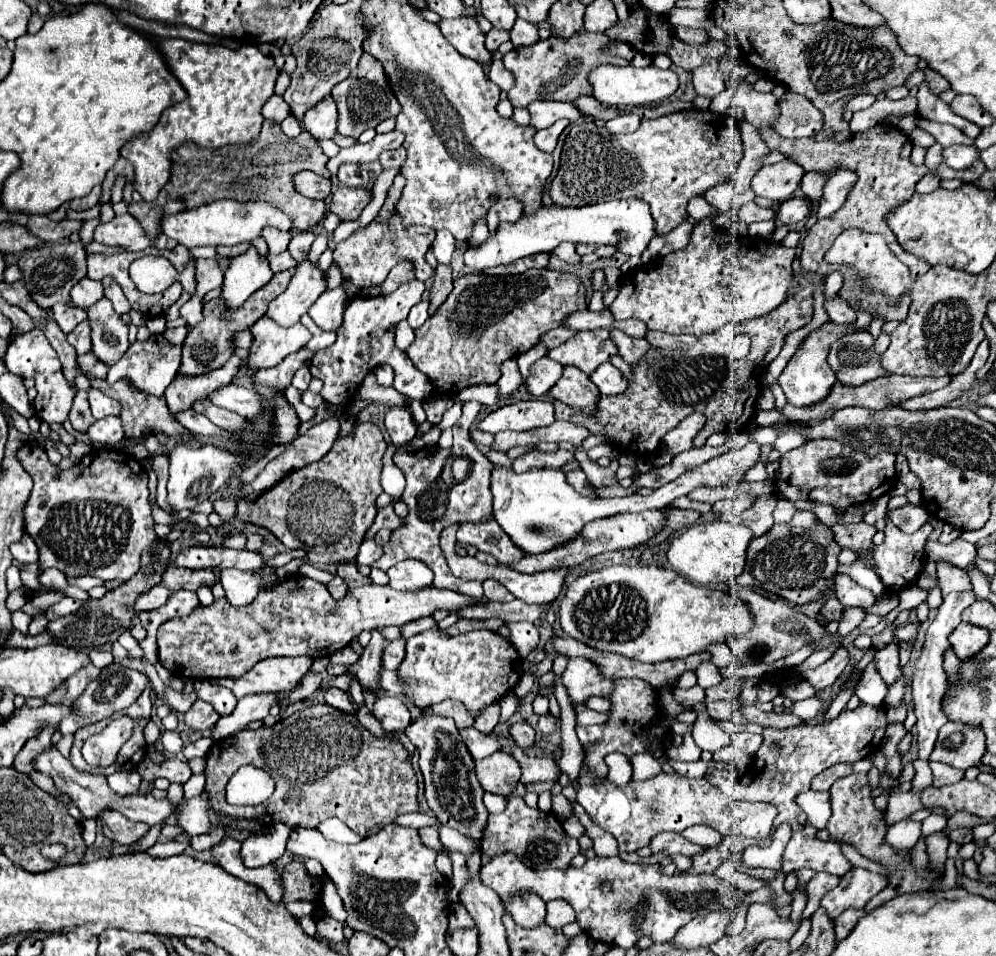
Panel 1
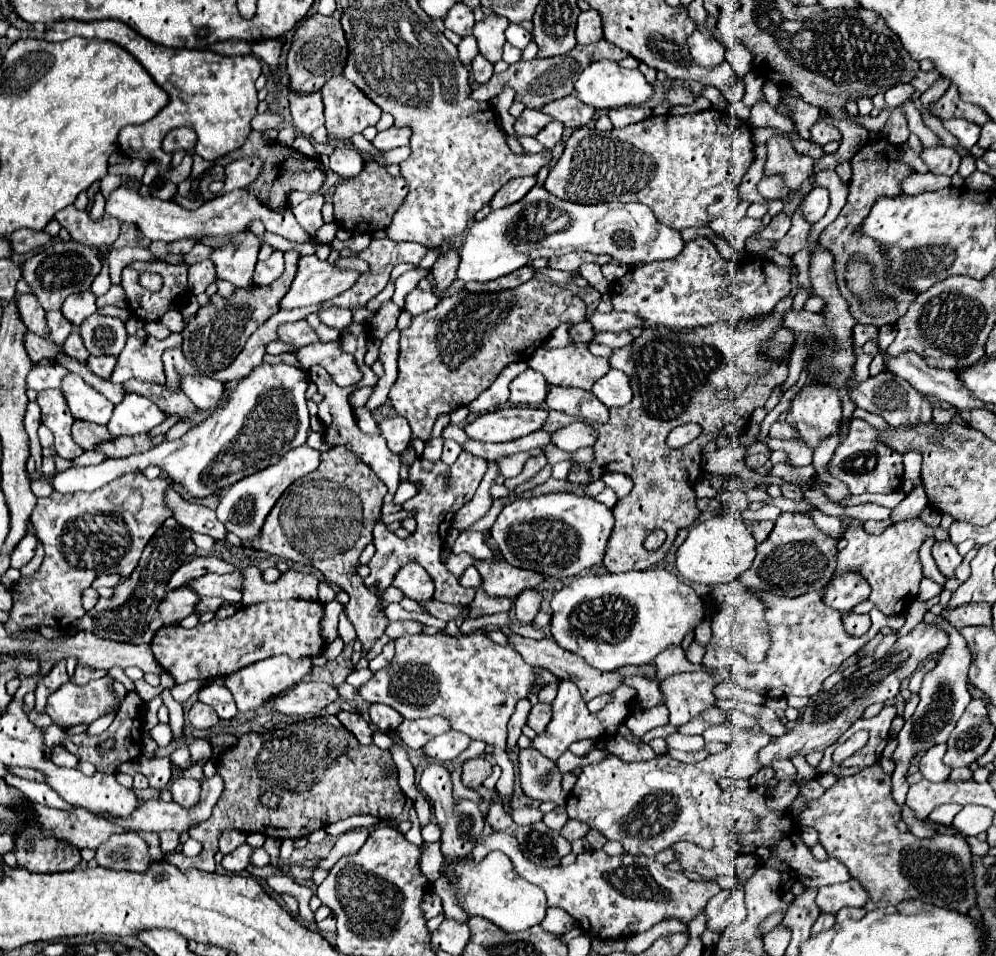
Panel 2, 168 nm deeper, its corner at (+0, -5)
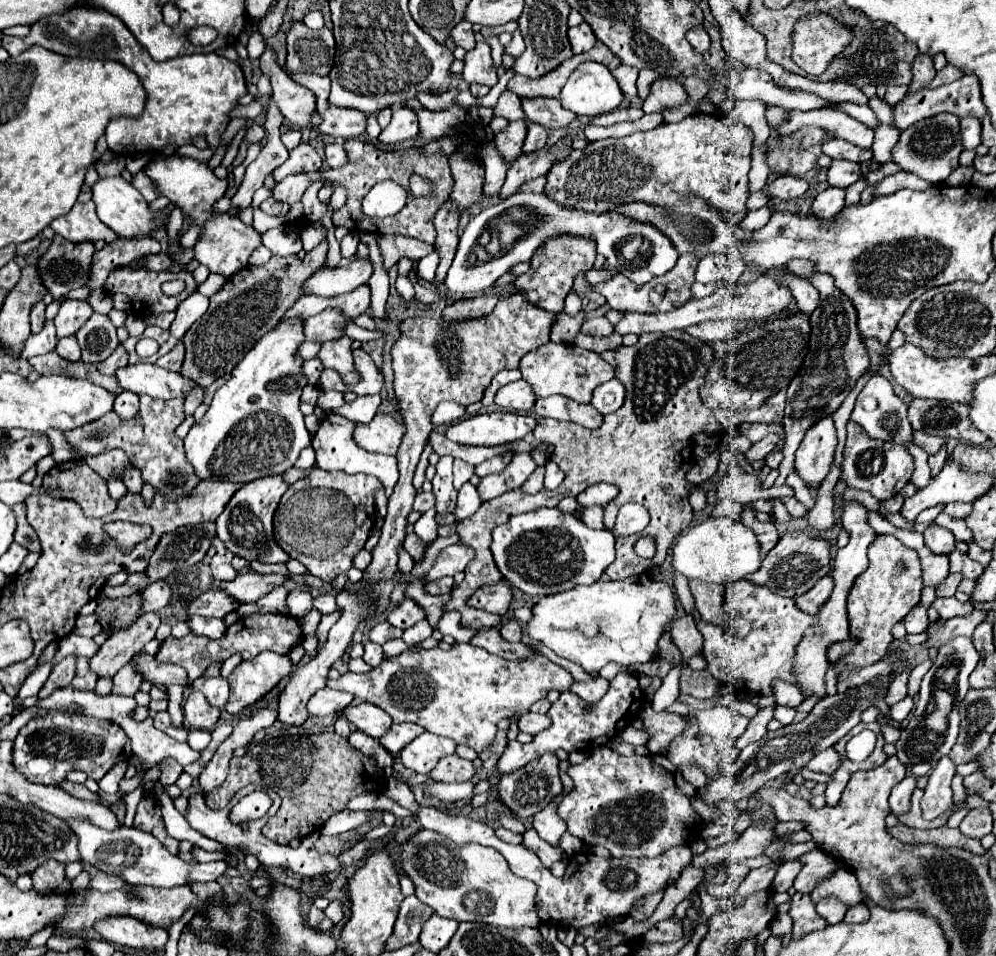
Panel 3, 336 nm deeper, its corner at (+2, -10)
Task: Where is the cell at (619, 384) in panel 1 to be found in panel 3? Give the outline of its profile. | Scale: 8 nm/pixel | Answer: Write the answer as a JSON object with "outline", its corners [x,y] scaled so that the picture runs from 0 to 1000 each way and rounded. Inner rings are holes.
{"outline":[[[613,396],[609,401],[603,401],[595,409],[593,424],[603,434],[609,434],[609,432],[617,432],[626,424],[626,419],[628,419],[628,405],[619,396]]]}

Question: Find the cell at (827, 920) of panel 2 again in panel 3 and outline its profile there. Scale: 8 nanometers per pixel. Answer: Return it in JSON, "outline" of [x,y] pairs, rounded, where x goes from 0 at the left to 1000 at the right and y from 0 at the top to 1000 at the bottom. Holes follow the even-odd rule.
{"outline":[[[828,940],[828,942],[820,945],[820,955],[822,955],[832,968],[844,965],[848,953],[850,953],[850,947],[846,947],[846,945],[840,942],[840,940]]]}

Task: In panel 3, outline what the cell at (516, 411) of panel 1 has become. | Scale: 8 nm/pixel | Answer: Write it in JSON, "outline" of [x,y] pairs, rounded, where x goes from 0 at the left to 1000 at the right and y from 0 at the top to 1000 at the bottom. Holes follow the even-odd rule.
{"outline":[[[495,430],[455,442],[447,455],[449,459],[465,465],[505,465],[525,459],[539,445],[535,434],[519,434],[507,430]]]}

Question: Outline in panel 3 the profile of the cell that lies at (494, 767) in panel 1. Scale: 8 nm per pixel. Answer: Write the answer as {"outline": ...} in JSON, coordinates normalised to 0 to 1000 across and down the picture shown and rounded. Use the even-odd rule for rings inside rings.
{"outline":[[[451,790],[451,792],[445,792],[439,802],[431,809],[431,813],[435,817],[445,817],[445,819],[465,819],[465,817],[473,817],[477,811],[477,802],[473,796],[469,794],[463,794],[459,790]]]}

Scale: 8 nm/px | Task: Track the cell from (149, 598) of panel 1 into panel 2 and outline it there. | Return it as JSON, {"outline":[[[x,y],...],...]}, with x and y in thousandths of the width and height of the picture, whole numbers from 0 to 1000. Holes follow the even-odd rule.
{"outline":[[[188,615],[168,621],[168,626],[160,632],[160,642],[164,646],[164,653],[166,655],[180,653],[184,646],[196,642],[198,630],[200,630],[200,623]]]}

